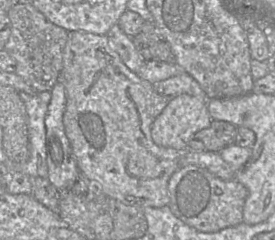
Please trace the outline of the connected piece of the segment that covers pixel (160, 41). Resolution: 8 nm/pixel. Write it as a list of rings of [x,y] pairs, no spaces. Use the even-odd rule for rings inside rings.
[[[146,21],[141,31],[132,38],[132,41],[145,61],[176,63],[169,42],[154,21]]]

